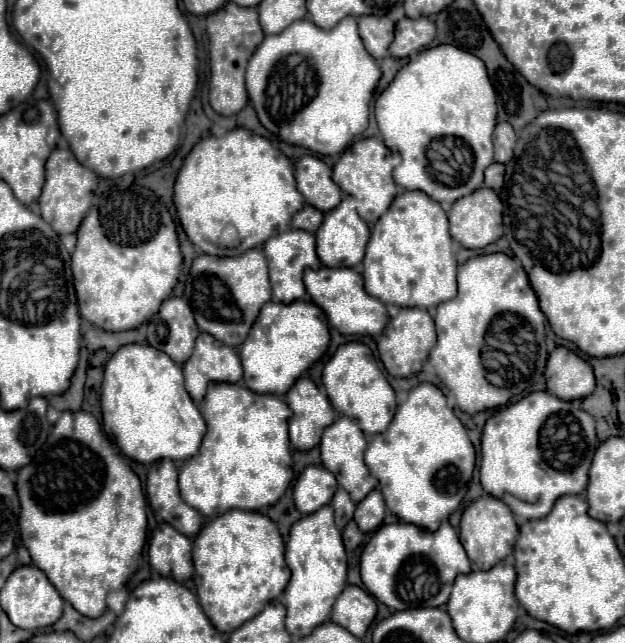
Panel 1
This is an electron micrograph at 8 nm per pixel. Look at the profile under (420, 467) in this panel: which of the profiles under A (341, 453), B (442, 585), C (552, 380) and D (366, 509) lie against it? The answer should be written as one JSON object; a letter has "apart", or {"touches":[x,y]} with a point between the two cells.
{"A":{"touches":[367,466]},"B":{"touches":[421,526]},"C":"apart","D":{"touches":[383,499]}}

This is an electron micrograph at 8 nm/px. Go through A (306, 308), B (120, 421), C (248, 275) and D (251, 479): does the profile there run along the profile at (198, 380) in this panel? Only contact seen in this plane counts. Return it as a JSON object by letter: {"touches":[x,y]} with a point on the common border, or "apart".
{"A":{"touches":[240,364]},"B":{"touches":[185,386]},"C":{"touches":[219,339]},"D":{"touches":[224,382]}}

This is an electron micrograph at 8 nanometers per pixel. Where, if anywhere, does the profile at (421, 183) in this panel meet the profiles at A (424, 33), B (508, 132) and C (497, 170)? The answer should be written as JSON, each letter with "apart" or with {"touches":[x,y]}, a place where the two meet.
{"A":{"touches":[419,50]},"B":{"touches":[492,140]},"C":{"touches":[485,170]}}

